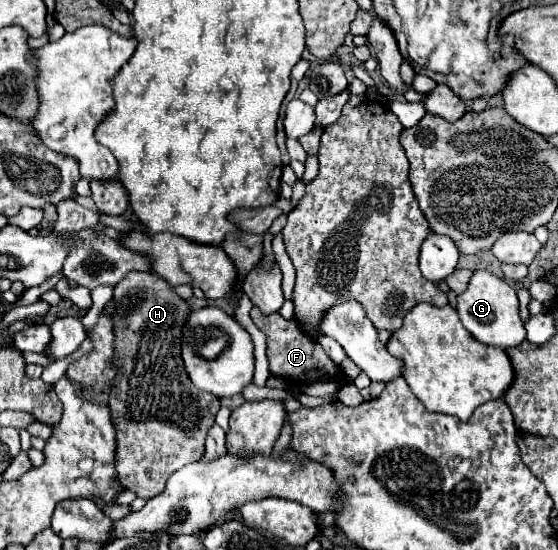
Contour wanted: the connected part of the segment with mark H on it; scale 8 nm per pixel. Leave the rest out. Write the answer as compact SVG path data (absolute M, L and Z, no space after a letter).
M133 271L113 289L115 307L111 311L115 327L115 349L113 367L117 367L117 379L109 393L109 411L117 431L117 481L123 489L133 491L141 499L151 499L165 489L167 479L187 463L201 459L205 451L207 431L215 423L219 411L219 399L207 391L199 391L187 377L181 361L181 329L189 317L189 305L183 301L173 287L145 271Z

